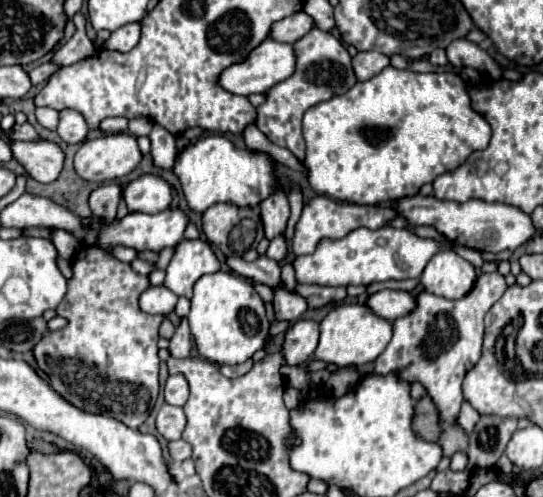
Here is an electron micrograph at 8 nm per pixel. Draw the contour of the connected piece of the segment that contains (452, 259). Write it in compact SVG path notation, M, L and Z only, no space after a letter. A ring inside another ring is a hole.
M454 250L438 252L424 268L420 276L420 284L442 298L462 298L470 292L476 282L474 266L460 258Z

